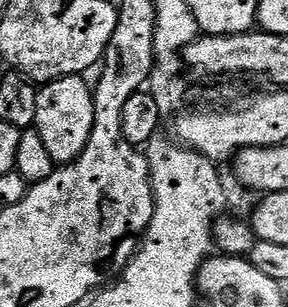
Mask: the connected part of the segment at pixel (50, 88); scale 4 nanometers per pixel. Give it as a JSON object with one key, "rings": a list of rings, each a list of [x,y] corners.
{"rings":[[[77,75],[49,80],[39,88],[37,94],[37,118],[34,128],[41,134],[49,154],[59,166],[76,160],[93,134],[95,93],[92,85],[86,84],[83,79],[82,75]]]}

